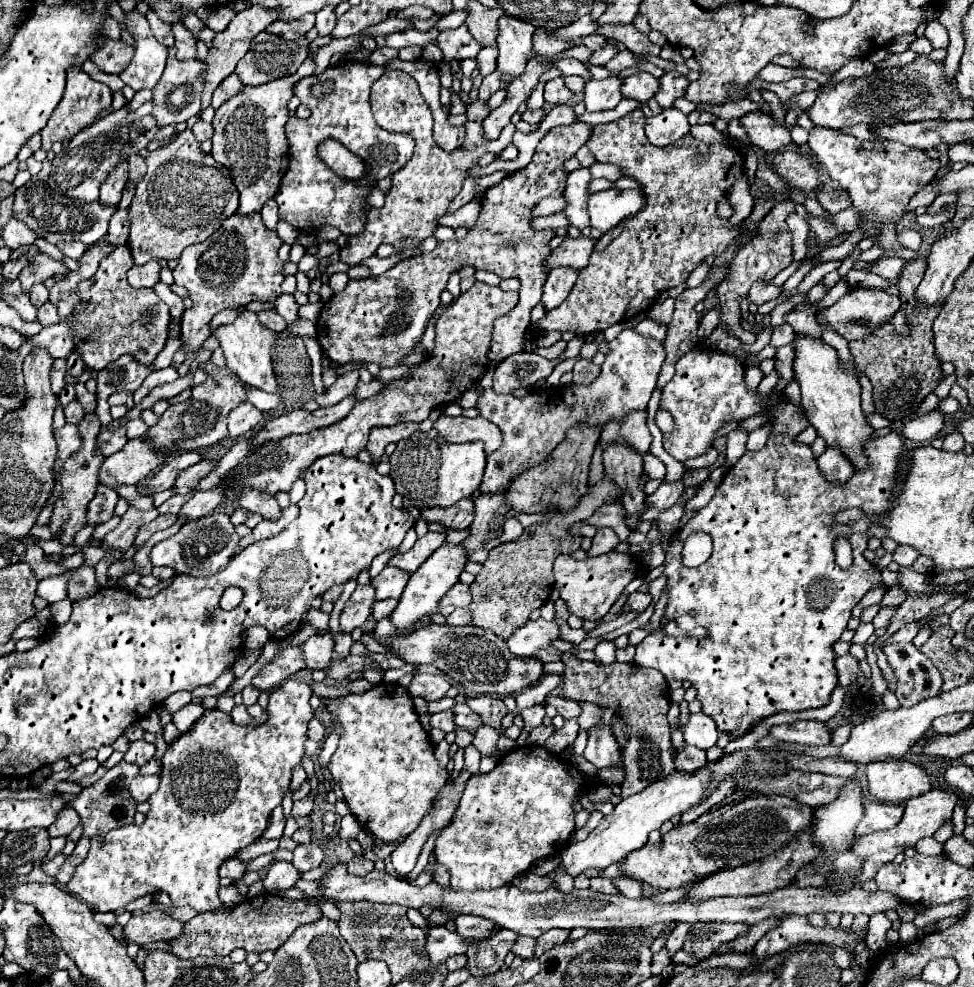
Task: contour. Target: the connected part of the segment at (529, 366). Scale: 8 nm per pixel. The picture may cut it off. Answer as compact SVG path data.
M518 352L502 360L494 372L494 390L510 394L514 388L534 386L552 374L556 362L532 352Z

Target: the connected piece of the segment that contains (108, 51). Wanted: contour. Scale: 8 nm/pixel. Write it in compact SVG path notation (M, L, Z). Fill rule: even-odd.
M98 36L96 50L90 54L90 60L94 60L94 64L108 74L120 74L130 64L132 52L134 46L122 40L104 40Z

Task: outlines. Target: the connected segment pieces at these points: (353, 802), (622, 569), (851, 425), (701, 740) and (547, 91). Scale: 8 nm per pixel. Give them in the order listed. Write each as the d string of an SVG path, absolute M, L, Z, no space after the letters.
M380 682L364 694L348 694L326 700L326 710L330 712L330 722L336 722L342 728L340 742L328 764L328 770L334 784L342 788L344 802L362 828L366 828L374 838L382 842L404 840L418 828L420 820L430 812L436 794L448 782L448 770L442 768L434 758L434 746L418 720L408 690L400 684Z
M612 552L598 558L586 558L586 560L574 560L572 556L558 556L554 562L554 576L556 576L554 588L558 588L560 598L566 602L570 614L582 620L598 622L598 618L604 616L608 608L616 602L620 592L642 572L644 570L636 558L620 552Z
M804 334L794 336L794 380L802 388L802 406L806 410L808 422L818 430L818 436L826 440L828 446L840 448L854 468L868 466L862 454L864 444L872 436L862 408L860 408L860 382L856 374L842 368L836 350L822 342L822 338L810 338Z
M704 712L690 714L688 724L684 726L682 732L684 732L686 744L692 744L692 746L702 748L702 750L712 748L718 740L718 730L716 730L714 720L710 716L706 716Z
M554 78L550 82L546 82L546 88L544 88L544 98L548 104L566 104L574 98L574 92L570 92L562 78Z

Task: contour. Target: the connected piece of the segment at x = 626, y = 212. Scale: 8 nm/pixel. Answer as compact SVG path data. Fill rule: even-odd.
M640 188L636 190L602 190L594 192L588 200L590 210L590 226L598 228L602 232L608 232L610 228L616 228L622 220L628 220L642 212L646 204L646 196Z

